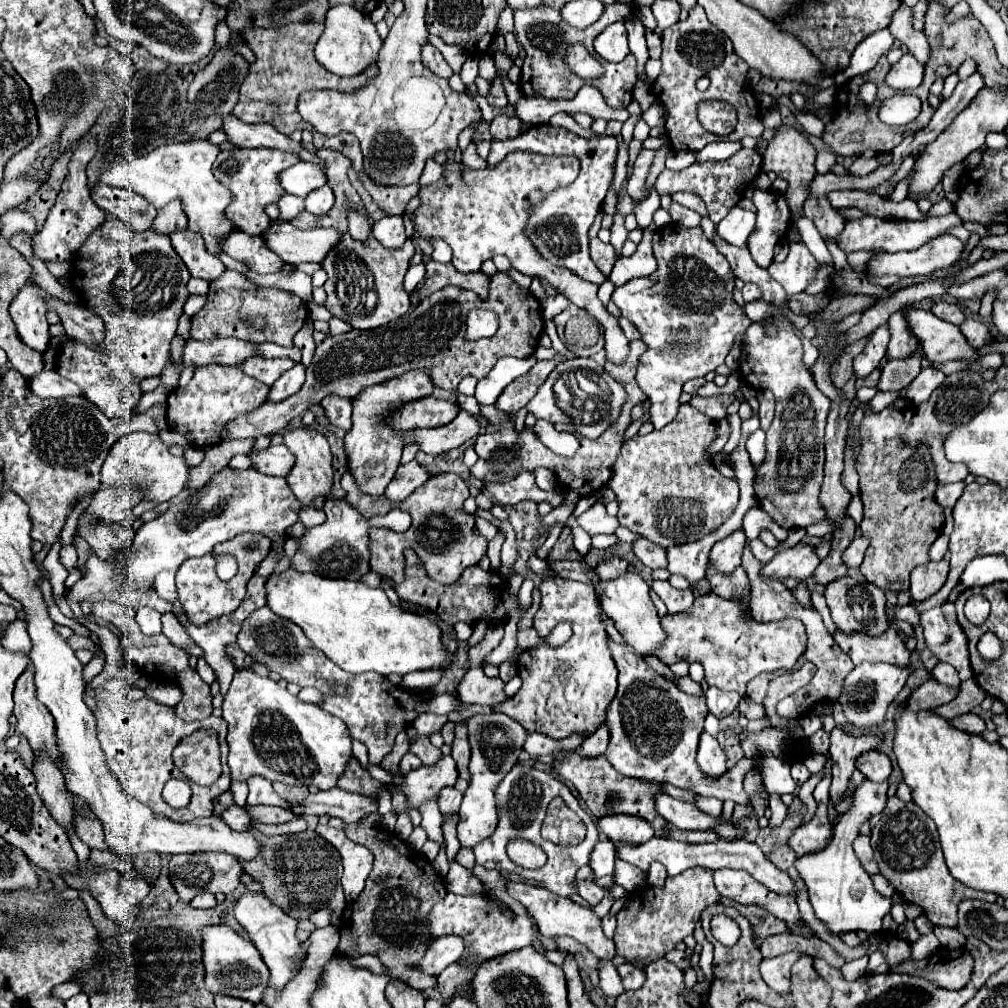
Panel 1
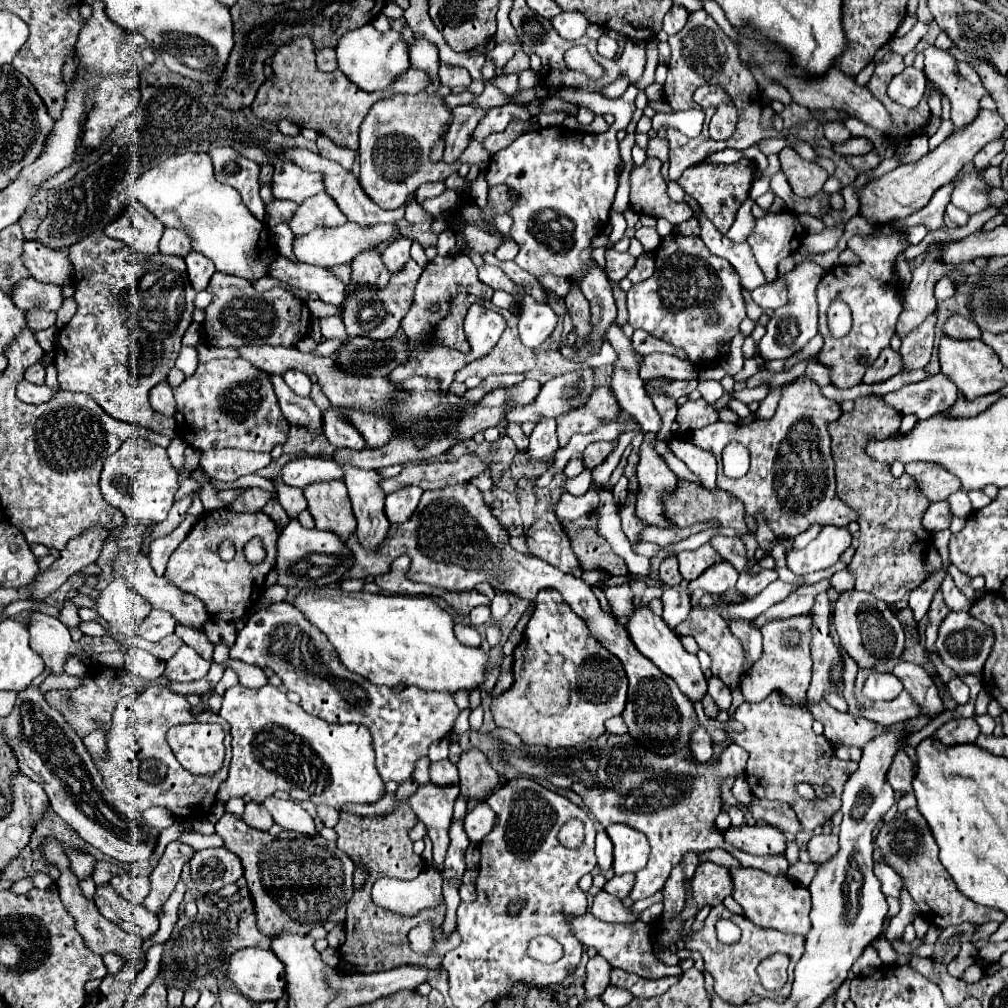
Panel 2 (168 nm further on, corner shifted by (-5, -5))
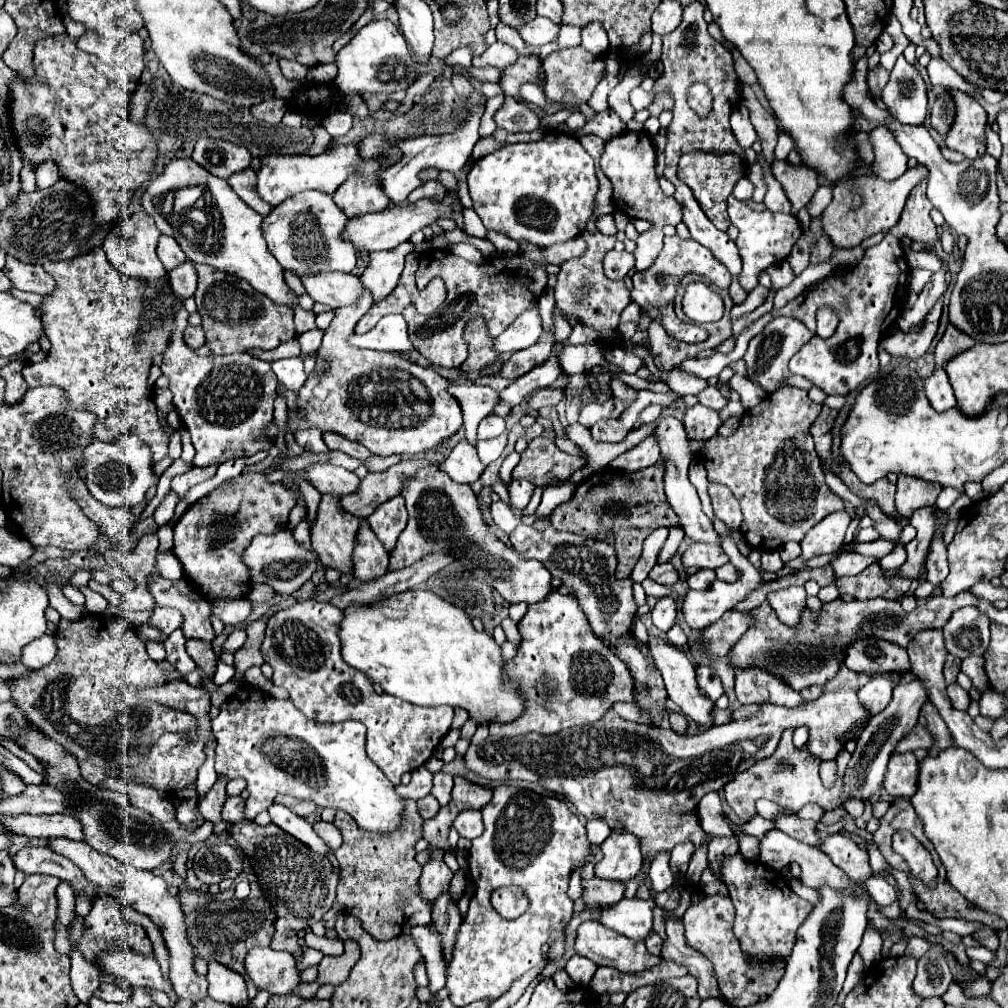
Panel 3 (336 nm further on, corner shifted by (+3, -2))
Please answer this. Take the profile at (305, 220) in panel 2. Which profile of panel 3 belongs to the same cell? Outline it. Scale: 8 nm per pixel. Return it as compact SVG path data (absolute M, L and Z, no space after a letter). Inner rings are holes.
M305 190L273 208L273 212L263 218L263 232L269 252L279 260L283 268L297 272L297 276L323 270L351 272L357 264L357 256L353 246L341 234L345 222L345 212L337 208L329 194Z

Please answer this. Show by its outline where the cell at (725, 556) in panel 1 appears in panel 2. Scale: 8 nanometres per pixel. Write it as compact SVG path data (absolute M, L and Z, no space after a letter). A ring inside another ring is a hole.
M721 561L721 563L715 563L713 567L709 567L699 579L691 581L688 589L692 592L703 589L709 595L721 595L729 587L735 587L737 577L739 577L739 573L735 571L735 567L729 565L727 561Z

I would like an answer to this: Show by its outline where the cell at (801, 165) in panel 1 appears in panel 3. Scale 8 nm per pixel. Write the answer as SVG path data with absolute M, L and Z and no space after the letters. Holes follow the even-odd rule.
M775 160L773 176L783 186L789 202L793 204L793 214L797 214L819 188L817 172L813 168L807 168L805 164L793 166L787 160Z

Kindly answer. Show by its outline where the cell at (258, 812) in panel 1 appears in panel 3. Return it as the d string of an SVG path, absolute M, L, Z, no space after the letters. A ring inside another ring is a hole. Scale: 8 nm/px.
M241 796L227 798L227 802L223 806L223 818L233 824L243 822L245 820L245 800Z

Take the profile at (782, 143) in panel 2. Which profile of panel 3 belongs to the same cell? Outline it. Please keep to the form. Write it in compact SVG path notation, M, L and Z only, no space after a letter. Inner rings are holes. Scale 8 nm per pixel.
M779 132L779 140L775 146L775 158L787 158L787 154L793 150L793 138L785 132Z

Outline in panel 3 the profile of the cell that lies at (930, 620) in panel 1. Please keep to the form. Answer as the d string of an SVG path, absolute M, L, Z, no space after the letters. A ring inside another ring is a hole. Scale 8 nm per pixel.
M975 606L961 608L943 626L945 650L959 660L983 656L989 646L989 618Z

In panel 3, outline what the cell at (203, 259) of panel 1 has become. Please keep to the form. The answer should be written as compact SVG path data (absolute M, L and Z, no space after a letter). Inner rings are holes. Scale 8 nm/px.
M185 260L185 264L173 268L169 272L171 278L171 288L181 296L181 298L189 298L195 294L197 288L197 272L195 272L195 264L191 260Z

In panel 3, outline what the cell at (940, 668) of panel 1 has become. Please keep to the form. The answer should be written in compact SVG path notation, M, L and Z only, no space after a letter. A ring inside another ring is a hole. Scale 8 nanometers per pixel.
M953 682L953 684L947 686L947 694L951 698L953 708L957 708L957 710L967 710L969 708L969 702L971 702L969 700L969 694L957 682Z

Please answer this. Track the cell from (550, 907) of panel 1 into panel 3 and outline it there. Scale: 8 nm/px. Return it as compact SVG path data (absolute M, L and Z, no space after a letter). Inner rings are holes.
M587 920L577 928L577 940L575 940L575 950L577 954L593 960L597 966L613 966L619 972L643 972L649 970L653 966L657 966L661 962L659 956L651 956L645 950L645 944L641 940L629 940L627 936L621 936L609 928L605 928L601 922L597 920Z

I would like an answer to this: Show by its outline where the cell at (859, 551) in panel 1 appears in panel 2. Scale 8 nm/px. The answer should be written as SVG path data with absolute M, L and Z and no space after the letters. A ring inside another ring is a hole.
M847 569L837 571L837 573L829 579L829 587L831 587L833 591L837 591L839 595L841 595L841 593L847 593L847 591L853 589L853 575L851 575Z

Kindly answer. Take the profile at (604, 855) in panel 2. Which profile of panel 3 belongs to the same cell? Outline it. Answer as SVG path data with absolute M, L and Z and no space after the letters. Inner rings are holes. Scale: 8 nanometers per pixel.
M589 820L587 822L587 838L595 846L599 846L601 842L605 842L605 838L609 836L609 832L611 832L611 828L603 820Z

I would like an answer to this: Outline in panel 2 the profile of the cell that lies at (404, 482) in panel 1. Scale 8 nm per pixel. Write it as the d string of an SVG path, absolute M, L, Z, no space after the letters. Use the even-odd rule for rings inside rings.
M405 487L405 489L389 495L385 499L385 515L387 515L389 523L397 525L397 523L405 523L407 519L411 519L413 511L417 509L421 493L423 491L419 487Z

